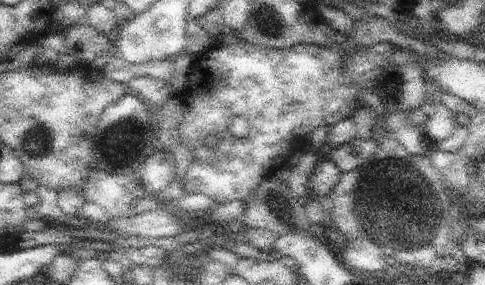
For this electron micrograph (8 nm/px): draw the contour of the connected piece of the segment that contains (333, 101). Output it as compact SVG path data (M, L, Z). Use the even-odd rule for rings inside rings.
M239 37L239 39L236 44L232 45L226 45L221 40L212 42L211 46L206 48L204 52L198 54L198 60L196 60L196 62L190 66L190 70L188 70L184 90L177 94L184 102L184 106L186 106L186 111L182 115L182 118L180 118L176 129L180 136L179 142L191 148L192 152L192 162L190 162L190 165L184 173L181 174L180 181L183 185L182 188L184 188L186 194L204 194L213 199L216 204L229 201L243 201L245 204L250 203L256 188L262 183L262 180L265 180L272 174L279 173L280 170L288 166L288 161L293 153L297 151L305 153L308 151L311 137L315 130L322 126L329 127L340 120L351 117L354 110L358 108L358 94L362 92L362 88L376 84L376 78L378 78L381 68L392 63L392 56L395 56L397 52L397 46L390 44L390 42L380 42L380 44L375 44L370 48L366 46L362 46L362 48L355 46L355 52L345 55L342 52L342 46L339 42L332 44L332 46L326 46L326 48L324 48L324 46L318 46L318 44L294 44L292 48L278 48L278 50L274 50L274 48L264 48L264 46L251 44L248 40L243 40L241 37ZM240 114L246 116L248 122L250 122L250 124L248 124L248 136L245 138L236 138L230 130L232 120L234 120L236 116L240 116ZM209 135L214 135L218 138L216 146L209 146L204 143Z

